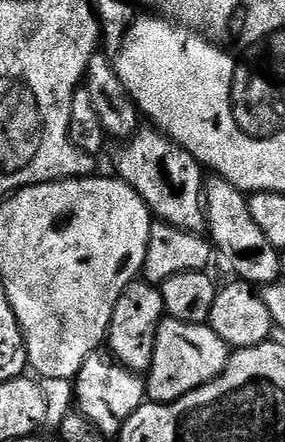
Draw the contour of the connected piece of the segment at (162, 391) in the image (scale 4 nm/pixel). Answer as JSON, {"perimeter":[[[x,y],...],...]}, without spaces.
{"perimeter":[[[166,318],[160,324],[154,346],[154,366],[146,373],[149,401],[169,404],[220,376],[228,365],[230,349],[207,324],[187,324]]]}

